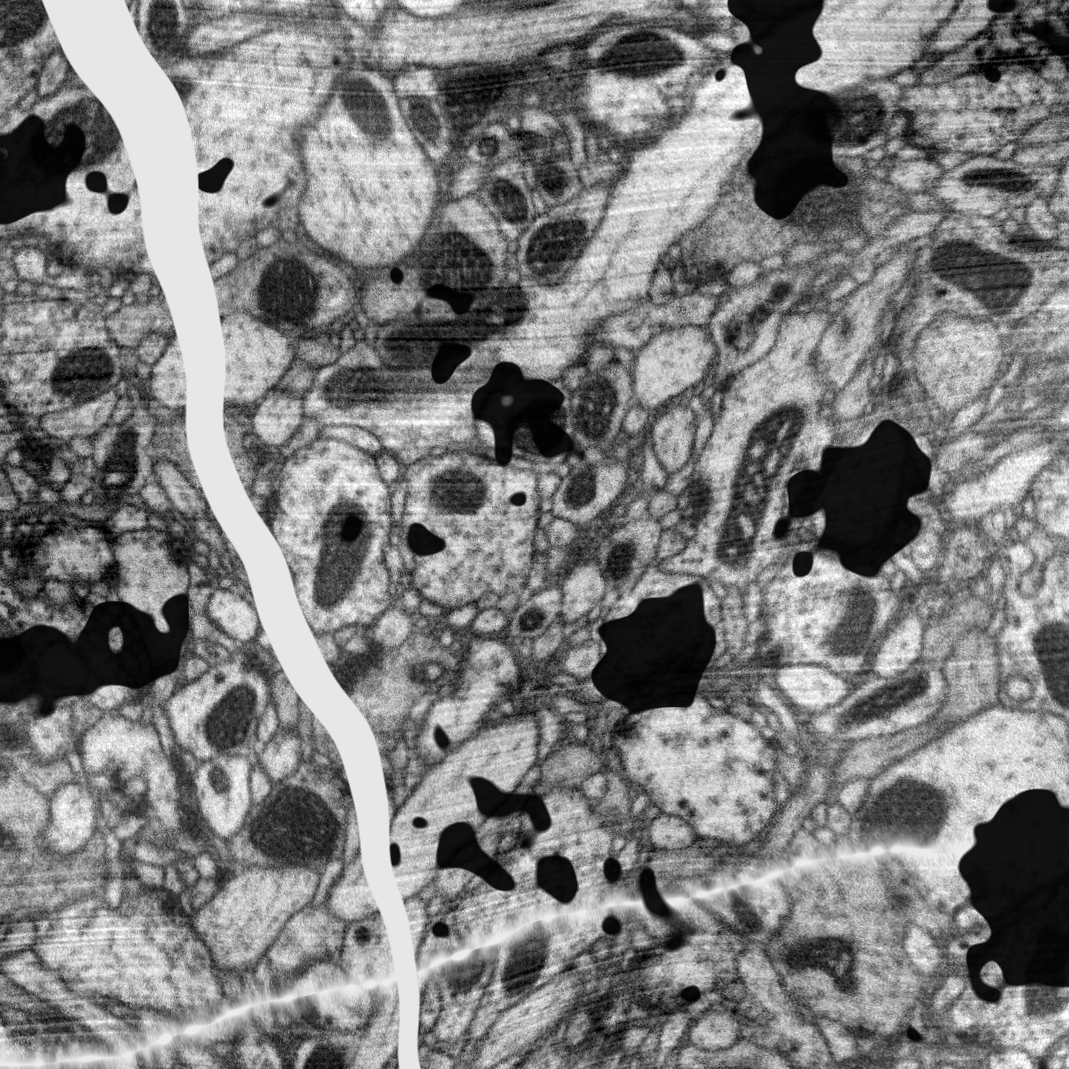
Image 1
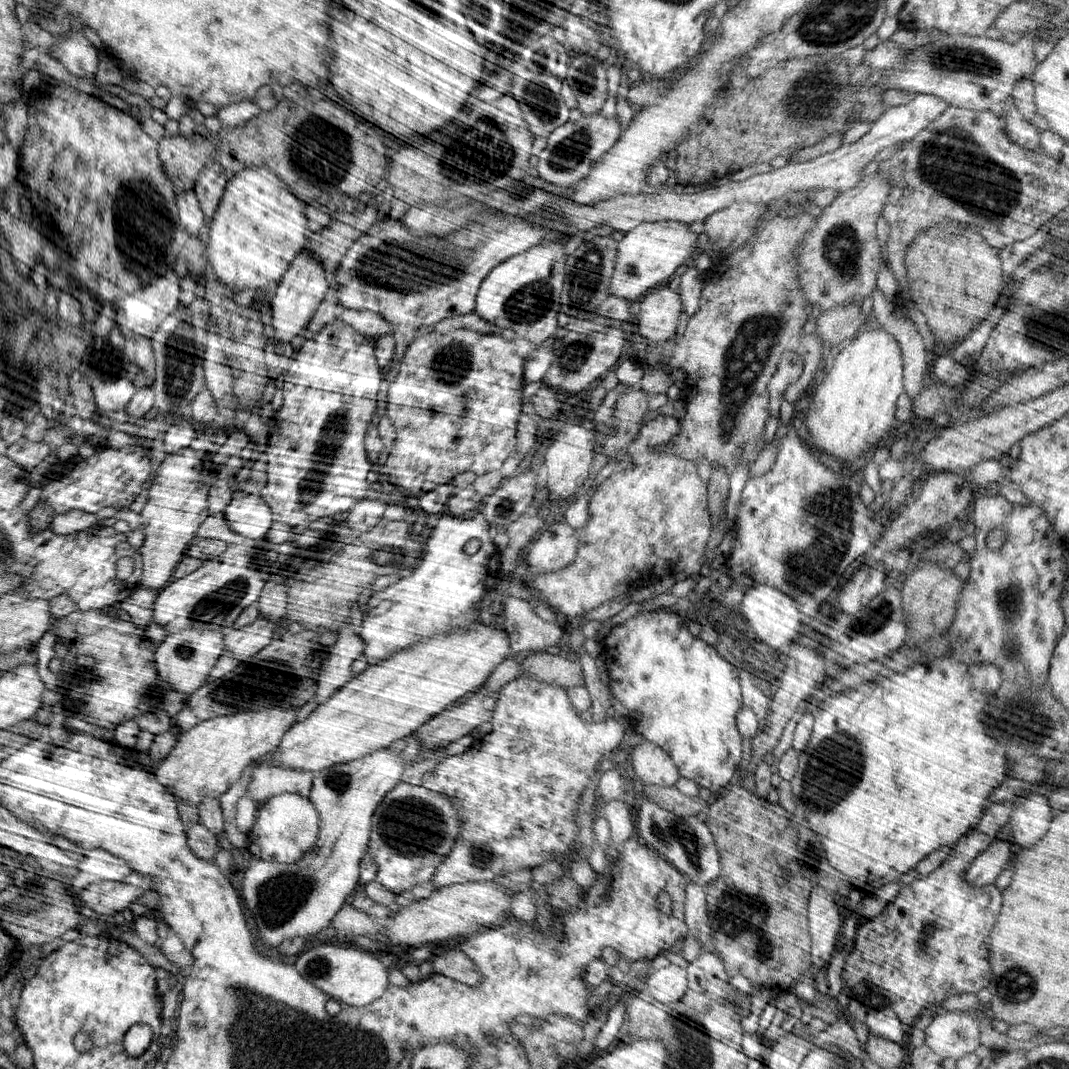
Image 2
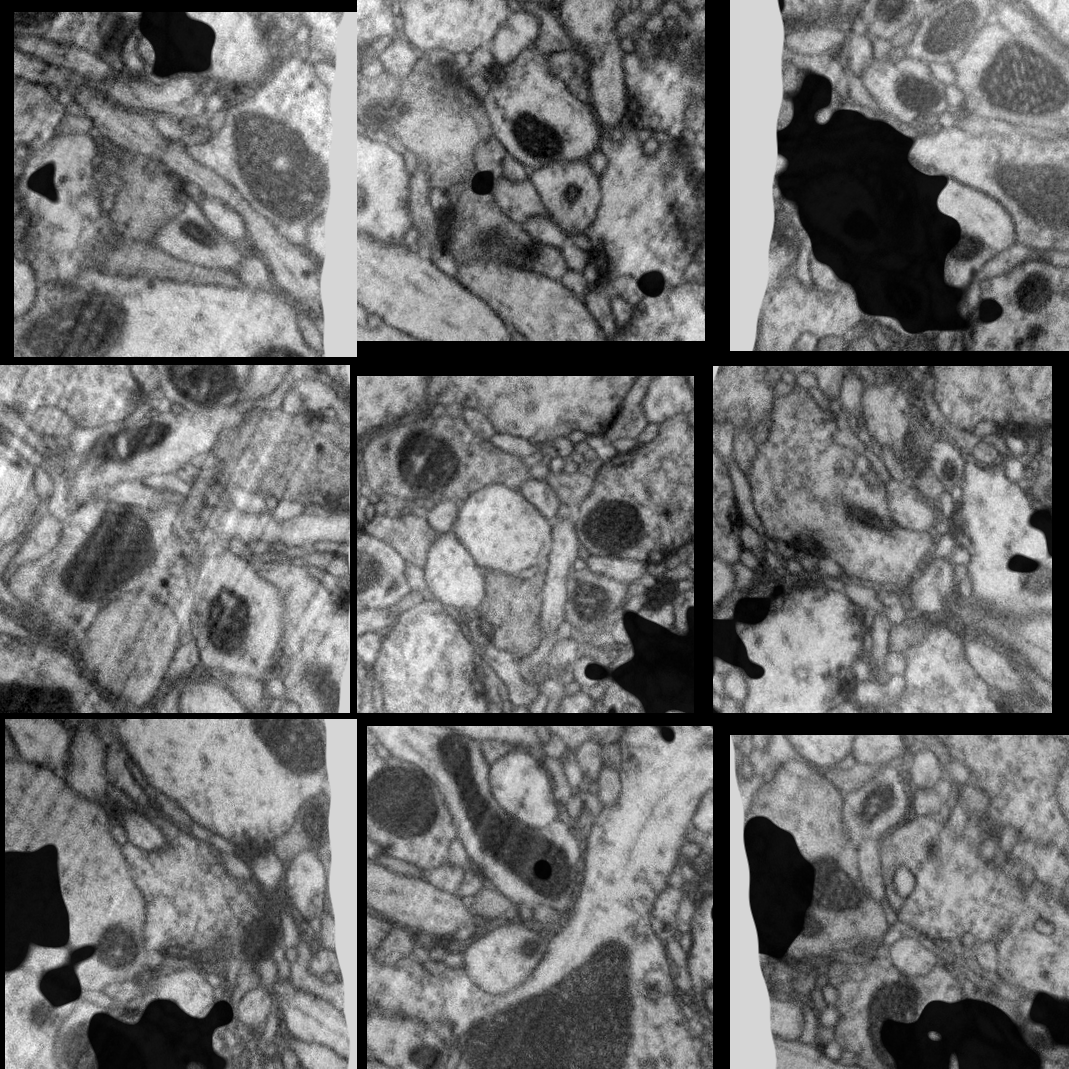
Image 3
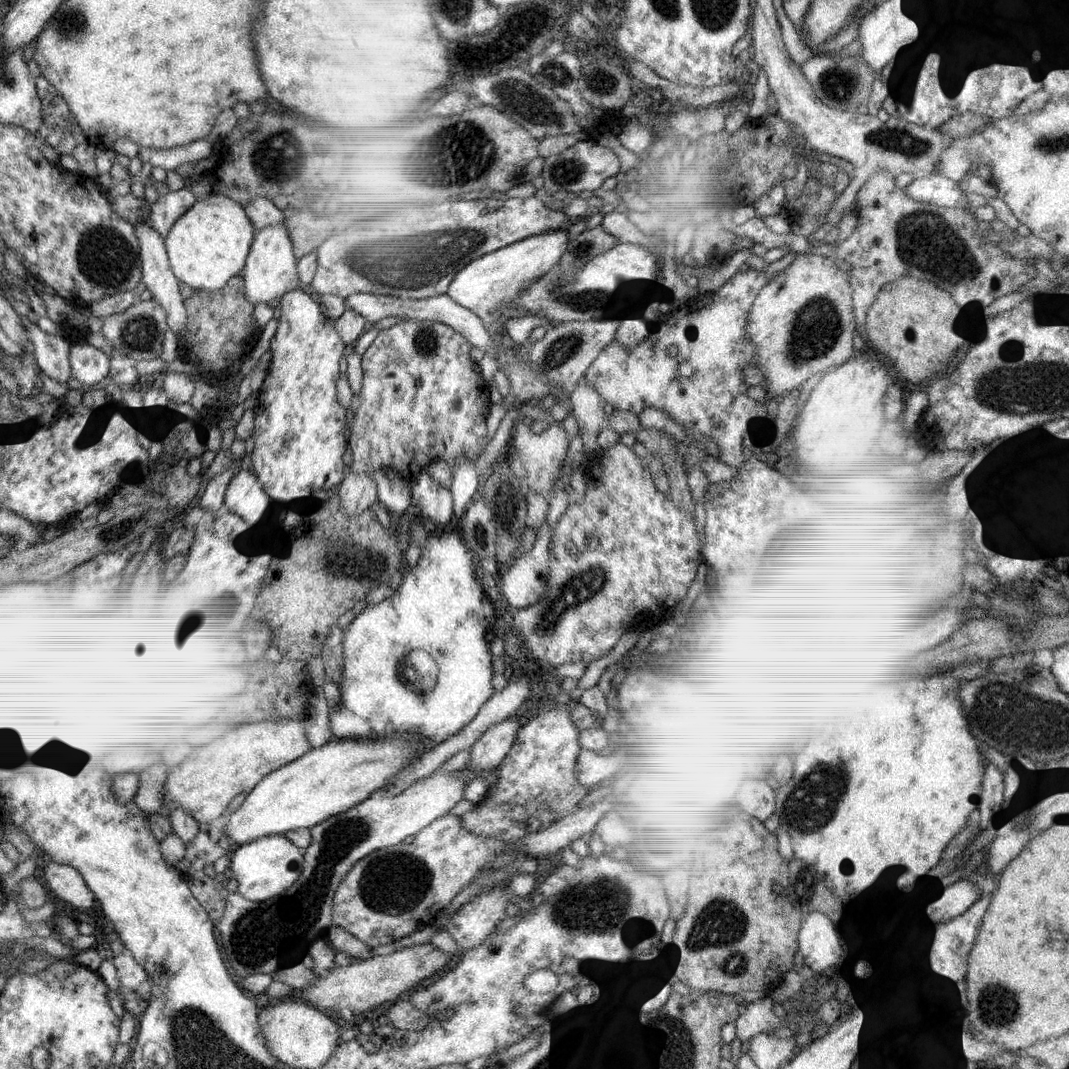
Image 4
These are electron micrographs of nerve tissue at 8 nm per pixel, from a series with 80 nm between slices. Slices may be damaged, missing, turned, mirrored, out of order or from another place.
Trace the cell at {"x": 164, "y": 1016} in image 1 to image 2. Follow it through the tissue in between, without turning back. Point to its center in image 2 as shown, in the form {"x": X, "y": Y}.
{"x": 101, "y": 866}

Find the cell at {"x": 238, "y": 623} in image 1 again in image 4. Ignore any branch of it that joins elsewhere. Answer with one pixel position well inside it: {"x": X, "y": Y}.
{"x": 243, "y": 493}

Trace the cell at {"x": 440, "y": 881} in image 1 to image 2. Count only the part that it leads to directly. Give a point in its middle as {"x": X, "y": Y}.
{"x": 453, "y": 724}

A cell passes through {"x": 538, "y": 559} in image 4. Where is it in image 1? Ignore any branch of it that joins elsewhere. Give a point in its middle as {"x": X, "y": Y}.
{"x": 583, "y": 660}

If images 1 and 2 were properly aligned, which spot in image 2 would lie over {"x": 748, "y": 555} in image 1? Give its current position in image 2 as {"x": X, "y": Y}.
{"x": 735, "y": 449}

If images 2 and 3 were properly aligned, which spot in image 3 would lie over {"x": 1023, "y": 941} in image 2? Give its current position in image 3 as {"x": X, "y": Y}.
{"x": 103, "y": 902}

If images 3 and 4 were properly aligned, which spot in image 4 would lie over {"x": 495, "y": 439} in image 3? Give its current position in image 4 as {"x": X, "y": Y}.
{"x": 207, "y": 147}

